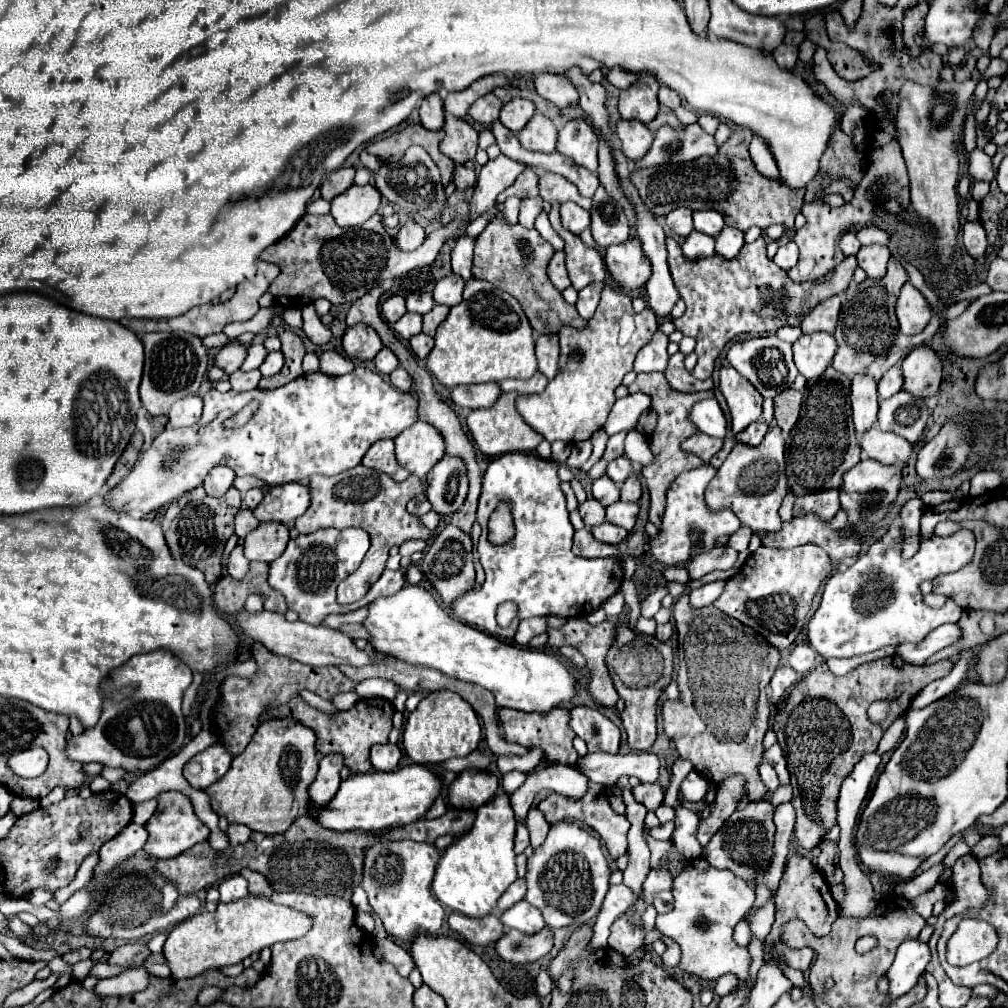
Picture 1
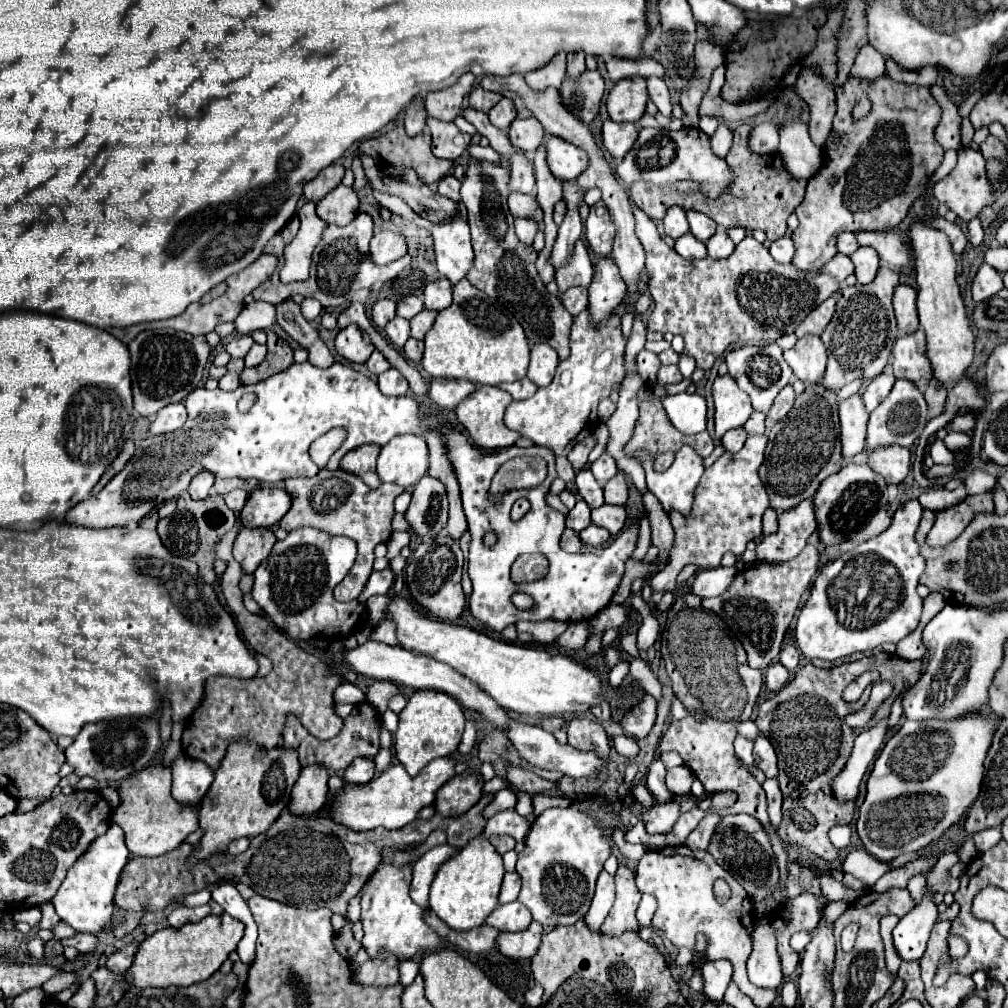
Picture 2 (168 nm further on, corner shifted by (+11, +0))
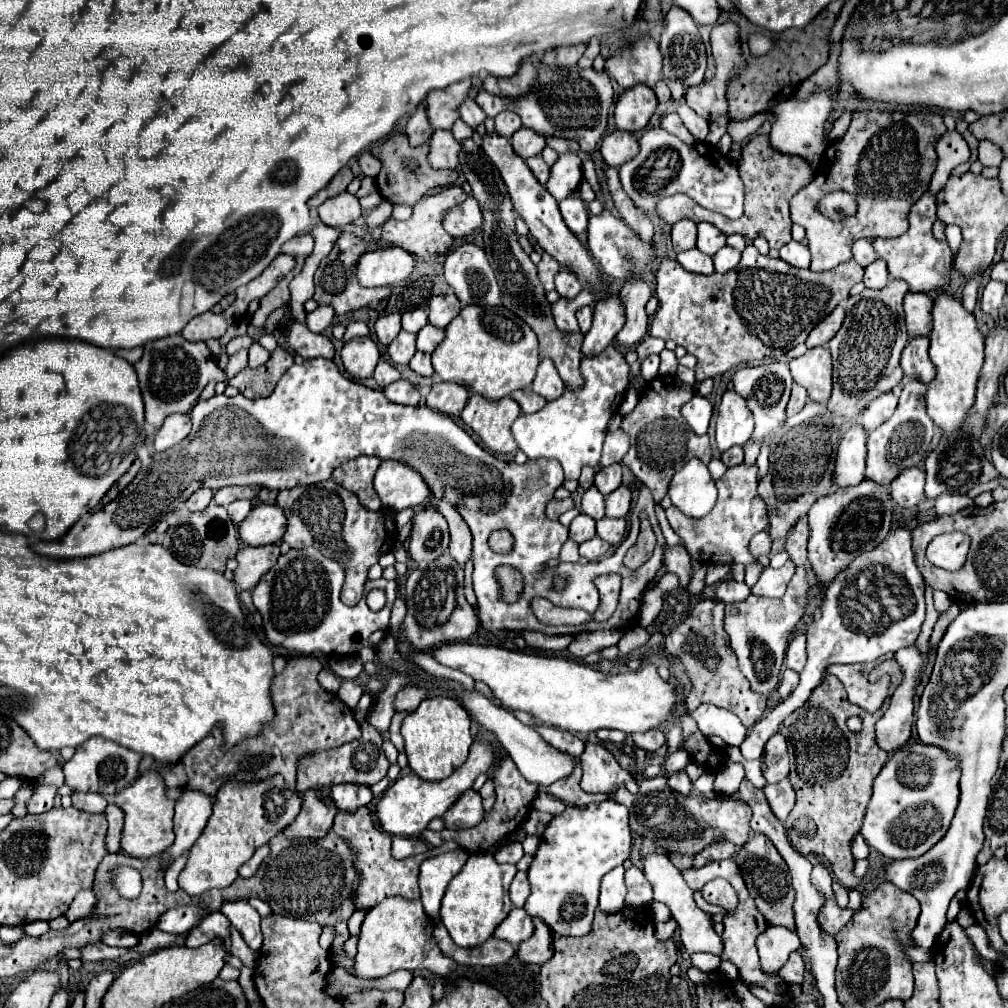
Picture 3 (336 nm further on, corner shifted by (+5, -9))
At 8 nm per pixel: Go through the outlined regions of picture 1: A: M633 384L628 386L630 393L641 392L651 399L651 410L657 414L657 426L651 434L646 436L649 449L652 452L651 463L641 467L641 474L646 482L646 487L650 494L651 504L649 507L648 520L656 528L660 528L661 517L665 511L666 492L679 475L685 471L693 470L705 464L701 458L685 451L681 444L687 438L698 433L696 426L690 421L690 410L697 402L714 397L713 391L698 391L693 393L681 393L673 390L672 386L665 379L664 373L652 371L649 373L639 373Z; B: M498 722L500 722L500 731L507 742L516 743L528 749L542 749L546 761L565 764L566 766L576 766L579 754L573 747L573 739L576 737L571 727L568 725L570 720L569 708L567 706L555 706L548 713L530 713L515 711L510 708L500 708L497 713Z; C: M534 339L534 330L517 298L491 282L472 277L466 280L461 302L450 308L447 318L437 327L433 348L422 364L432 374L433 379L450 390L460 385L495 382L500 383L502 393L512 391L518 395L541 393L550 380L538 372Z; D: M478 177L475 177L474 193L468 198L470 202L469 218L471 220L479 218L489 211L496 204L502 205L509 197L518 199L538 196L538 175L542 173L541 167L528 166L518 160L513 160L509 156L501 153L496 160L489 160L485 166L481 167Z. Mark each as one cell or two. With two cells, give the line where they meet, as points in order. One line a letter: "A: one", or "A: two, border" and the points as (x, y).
A: one
B: one
C: two, border (537, 371), (528, 378), (505, 378), (500, 383)
D: two, border (538, 174), (531, 168), (524, 170), (495, 198), (496, 203)

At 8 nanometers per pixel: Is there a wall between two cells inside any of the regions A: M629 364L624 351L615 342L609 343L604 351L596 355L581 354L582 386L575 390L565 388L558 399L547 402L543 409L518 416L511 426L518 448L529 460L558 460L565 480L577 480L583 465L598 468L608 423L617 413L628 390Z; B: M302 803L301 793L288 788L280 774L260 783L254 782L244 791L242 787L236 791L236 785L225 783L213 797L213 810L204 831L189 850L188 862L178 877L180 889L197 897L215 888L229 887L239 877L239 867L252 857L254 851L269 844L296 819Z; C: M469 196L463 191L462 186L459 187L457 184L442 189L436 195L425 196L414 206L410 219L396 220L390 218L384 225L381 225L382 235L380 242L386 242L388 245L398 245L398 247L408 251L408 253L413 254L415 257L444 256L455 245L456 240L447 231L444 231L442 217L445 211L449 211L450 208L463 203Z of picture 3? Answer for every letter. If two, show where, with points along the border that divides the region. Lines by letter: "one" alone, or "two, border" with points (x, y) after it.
A: one
B: one
C: one

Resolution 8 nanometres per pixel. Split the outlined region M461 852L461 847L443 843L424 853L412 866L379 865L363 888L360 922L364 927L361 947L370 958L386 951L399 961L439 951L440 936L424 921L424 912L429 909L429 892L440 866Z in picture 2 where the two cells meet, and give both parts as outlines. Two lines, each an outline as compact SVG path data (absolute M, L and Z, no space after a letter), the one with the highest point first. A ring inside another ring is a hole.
M443 843L424 853L412 867L410 896L423 910L429 909L429 892L440 866L461 852L461 847Z
M386 863L376 867L376 871L364 886L360 918L364 927L364 936L361 947L366 950L370 958L377 958L379 953L386 951L402 961L414 957L423 958L425 954L439 951L441 938L424 921L425 910L412 900L411 882L412 867L410 865L396 867Z

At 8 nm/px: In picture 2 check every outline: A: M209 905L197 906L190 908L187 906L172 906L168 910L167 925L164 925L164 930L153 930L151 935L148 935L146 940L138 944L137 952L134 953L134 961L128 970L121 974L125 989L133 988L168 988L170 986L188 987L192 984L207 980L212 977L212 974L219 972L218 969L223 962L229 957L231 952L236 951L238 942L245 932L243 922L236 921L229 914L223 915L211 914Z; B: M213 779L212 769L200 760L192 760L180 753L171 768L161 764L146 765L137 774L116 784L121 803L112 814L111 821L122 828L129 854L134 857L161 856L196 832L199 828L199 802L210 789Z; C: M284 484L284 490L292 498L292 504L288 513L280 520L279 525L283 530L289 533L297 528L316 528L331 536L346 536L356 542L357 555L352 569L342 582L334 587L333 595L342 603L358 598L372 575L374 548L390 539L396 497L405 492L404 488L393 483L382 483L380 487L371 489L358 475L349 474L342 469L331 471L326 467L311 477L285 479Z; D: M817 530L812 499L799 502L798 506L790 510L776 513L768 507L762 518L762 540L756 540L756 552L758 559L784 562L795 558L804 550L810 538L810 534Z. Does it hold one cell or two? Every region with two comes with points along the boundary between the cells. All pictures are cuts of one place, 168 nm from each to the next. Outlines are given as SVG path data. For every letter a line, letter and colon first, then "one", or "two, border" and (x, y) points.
A: two, border (210, 914), (195, 922), (185, 923), (177, 929), (166, 925)
B: two, border (171, 768), (171, 795), (180, 804), (197, 808)
C: one
D: two, border (777, 513), (776, 530), (763, 536)

